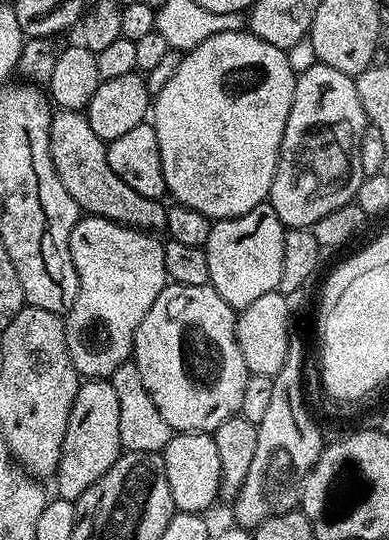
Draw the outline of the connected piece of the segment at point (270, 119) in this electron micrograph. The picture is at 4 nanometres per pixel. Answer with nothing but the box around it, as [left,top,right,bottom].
[151,30,298,222]

